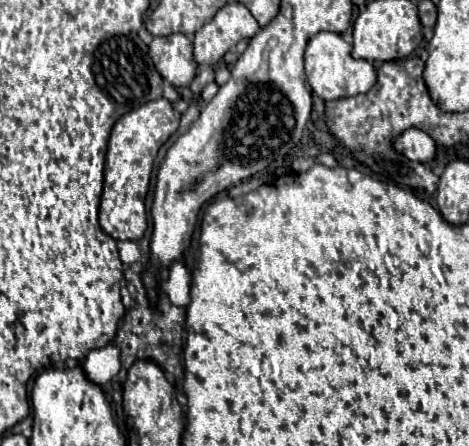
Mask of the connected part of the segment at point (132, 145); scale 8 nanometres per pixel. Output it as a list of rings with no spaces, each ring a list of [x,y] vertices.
[[[156,99],[140,105],[138,109],[122,115],[112,127],[106,167],[104,167],[104,189],[100,197],[98,221],[100,227],[112,239],[138,241],[146,231],[146,207],[144,199],[150,185],[152,163],[158,149],[168,141],[168,137],[178,129],[178,119],[168,99]]]

